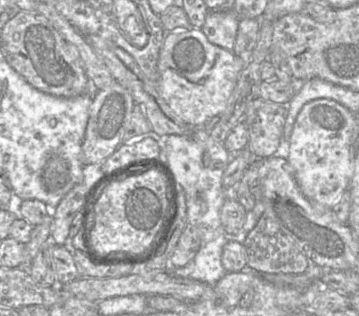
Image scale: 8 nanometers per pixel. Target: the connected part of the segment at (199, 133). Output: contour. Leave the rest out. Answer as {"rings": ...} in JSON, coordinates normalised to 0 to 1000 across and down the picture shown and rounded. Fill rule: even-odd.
{"rings":[[[540,405],[535,427],[468,427],[462,456],[462,509],[487,554],[496,585],[510,595],[518,633],[518,677],[526,712],[554,725],[563,772],[540,820],[510,845],[468,858],[479,870],[504,880],[529,880],[554,892],[599,902],[632,861],[624,851],[616,813],[621,785],[638,763],[660,763],[671,772],[688,741],[708,722],[719,684],[735,674],[730,633],[713,633],[705,665],[688,671],[685,696],[660,741],[630,741],[613,715],[613,665],[630,630],[630,601],[618,585],[618,563],[630,525],[599,509],[602,532],[588,535],[565,522],[565,491],[577,478],[582,449],[593,449],[582,421],[565,405]]]}

